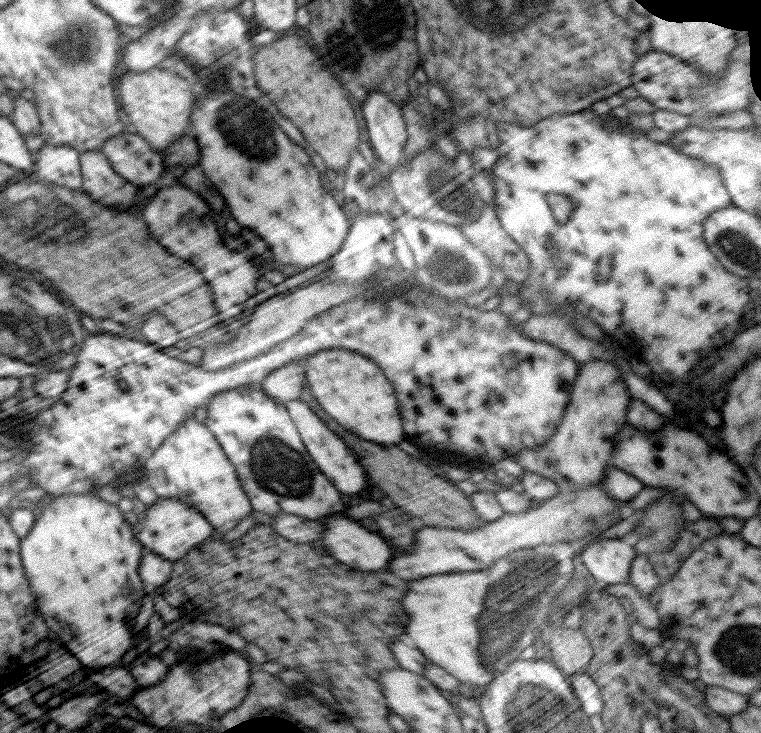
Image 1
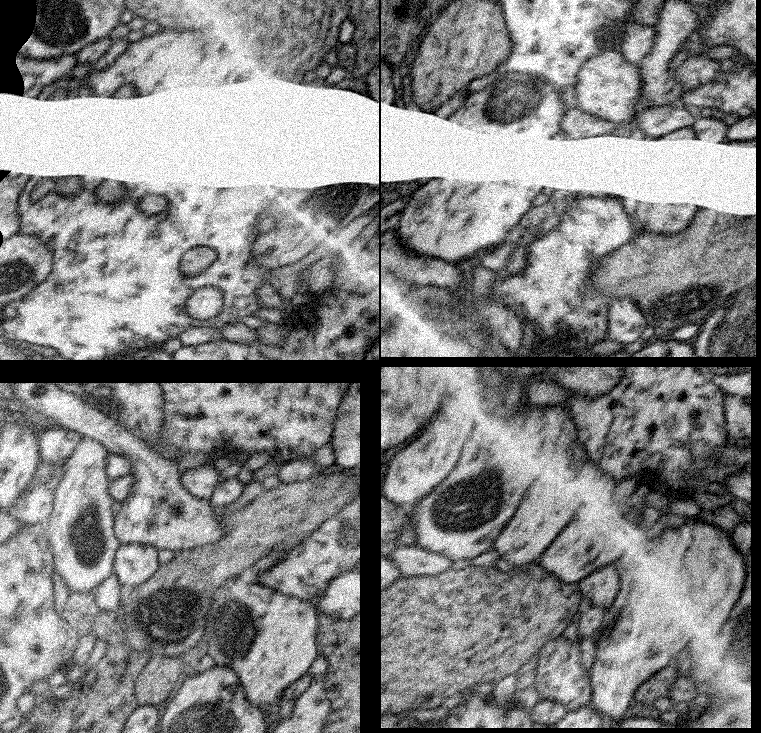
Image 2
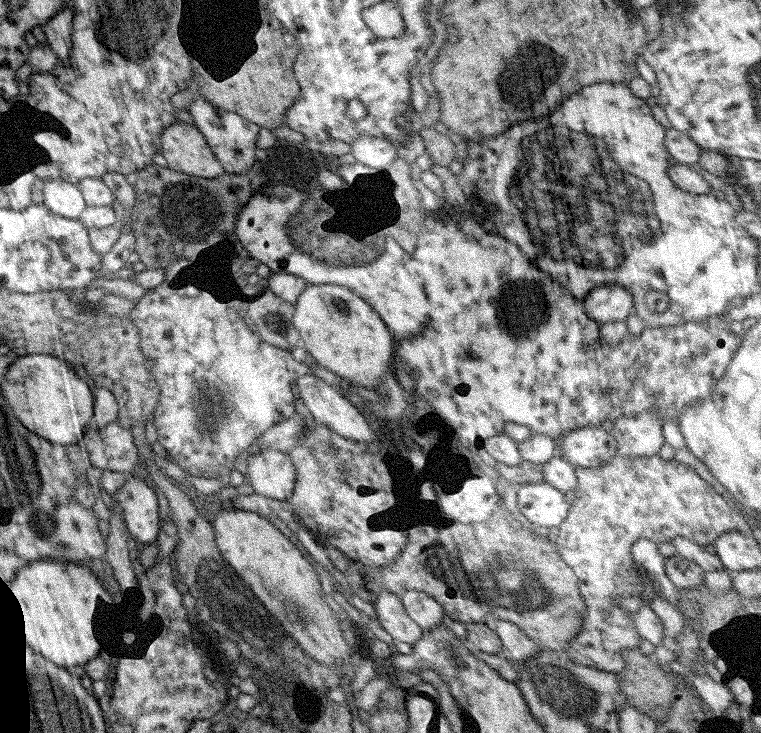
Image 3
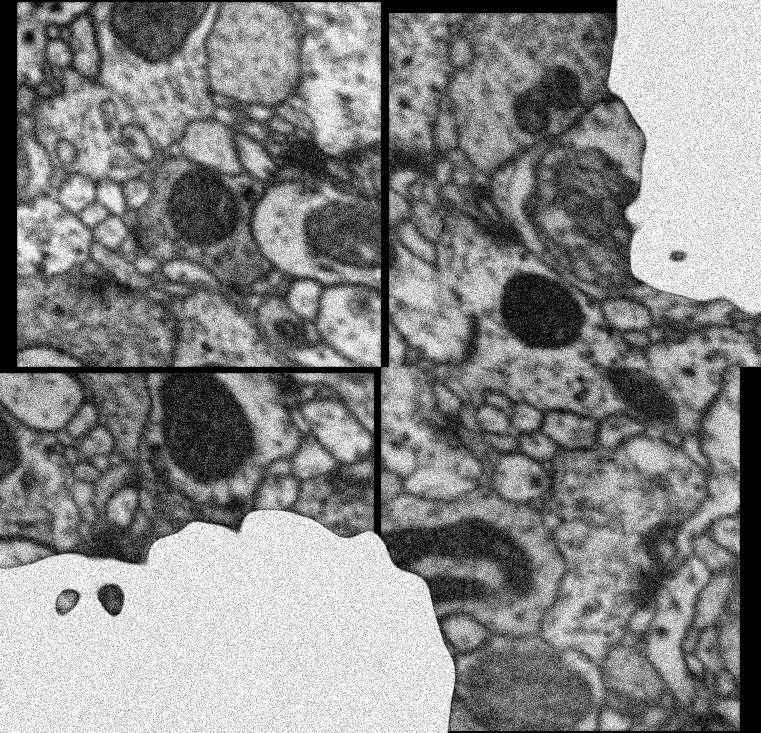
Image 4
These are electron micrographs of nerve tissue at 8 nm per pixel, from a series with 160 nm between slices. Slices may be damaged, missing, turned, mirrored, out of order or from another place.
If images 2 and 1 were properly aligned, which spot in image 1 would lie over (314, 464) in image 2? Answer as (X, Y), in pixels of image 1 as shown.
(412, 448)

